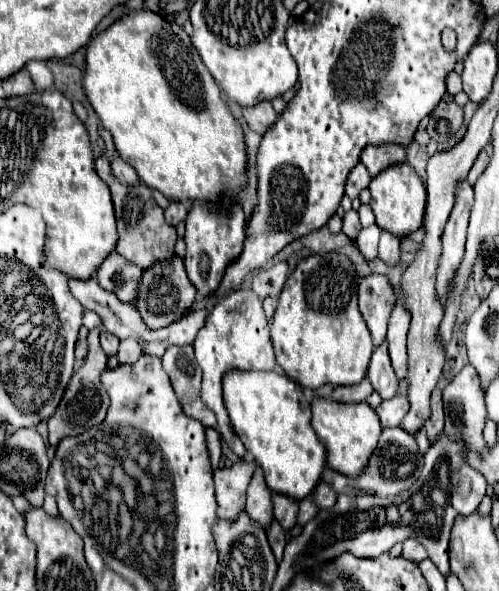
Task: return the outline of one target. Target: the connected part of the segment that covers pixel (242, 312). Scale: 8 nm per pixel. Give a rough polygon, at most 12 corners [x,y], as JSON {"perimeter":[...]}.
{"perimeter":[[253,290],[223,296],[195,342],[203,402],[235,458],[245,448],[223,404],[229,370],[273,370]]}

